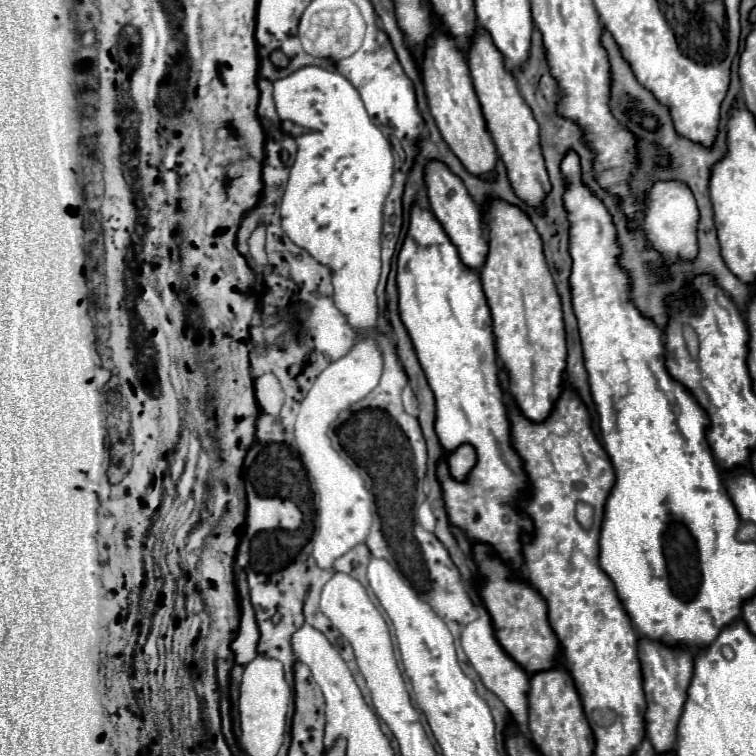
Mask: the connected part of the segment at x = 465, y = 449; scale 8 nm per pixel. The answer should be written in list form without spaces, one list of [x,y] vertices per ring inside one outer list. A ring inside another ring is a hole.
[[[462,445],[458,447],[452,455],[448,455],[448,465],[450,465],[450,473],[452,477],[456,477],[458,481],[466,479],[468,471],[474,467],[476,463],[476,453],[470,445]]]

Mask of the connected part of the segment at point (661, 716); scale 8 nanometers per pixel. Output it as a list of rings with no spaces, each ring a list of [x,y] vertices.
[[[640,639],[638,657],[642,663],[644,675],[644,691],[646,691],[646,737],[654,745],[658,755],[672,753],[676,741],[676,727],[682,715],[682,707],[686,703],[686,691],[690,687],[690,675],[694,675],[694,653],[690,649],[666,647],[658,641]]]

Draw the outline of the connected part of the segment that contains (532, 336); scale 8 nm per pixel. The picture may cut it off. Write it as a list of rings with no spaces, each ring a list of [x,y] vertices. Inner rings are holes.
[[[494,201],[488,221],[490,251],[480,279],[492,311],[496,353],[508,375],[506,391],[526,419],[542,423],[550,417],[554,401],[558,401],[566,383],[568,349],[560,295],[544,261],[540,235],[530,219],[518,207]]]

